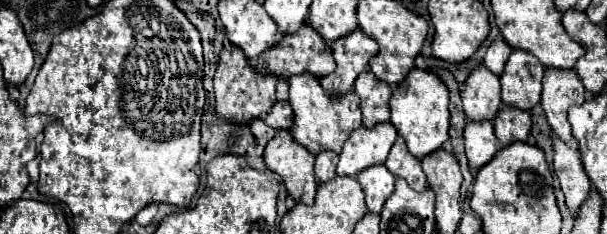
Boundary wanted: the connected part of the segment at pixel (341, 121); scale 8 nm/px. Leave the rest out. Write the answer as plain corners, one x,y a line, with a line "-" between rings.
299,73
289,77
289,103
295,111
295,123
291,127
291,135
313,155
317,155
323,149
331,149
341,153
341,147
345,139
349,137
351,129
361,125
361,99
355,95
355,91
349,91
347,95
333,97
323,91
317,77
311,73

